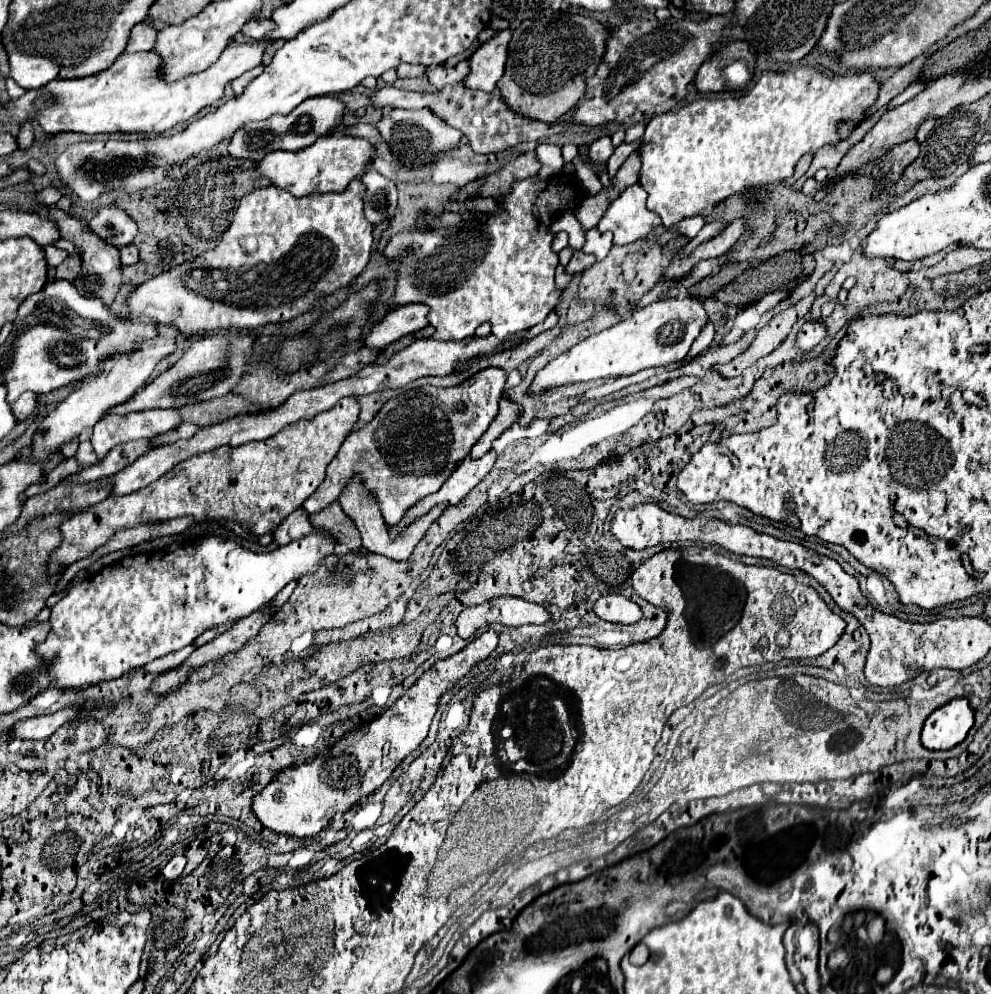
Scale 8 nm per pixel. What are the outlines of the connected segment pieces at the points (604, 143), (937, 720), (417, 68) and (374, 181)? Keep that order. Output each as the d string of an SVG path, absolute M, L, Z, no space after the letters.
M602 136L602 138L598 138L598 140L594 140L594 142L590 144L590 148L588 148L588 158L590 158L590 162L594 162L594 164L602 164L602 162L606 162L606 160L612 156L612 152L614 152L614 146L612 146L610 136Z
M954 698L952 702L936 708L926 718L926 724L924 724L924 730L922 730L922 746L930 748L930 750L954 748L956 744L960 744L966 738L972 724L974 724L974 708L970 706L970 698Z
M400 64L396 68L398 72L398 78L414 78L414 76L422 76L426 70L426 66L422 64Z
M370 170L366 172L360 182L366 186L364 196L364 214L372 224L388 222L394 216L398 194L396 184L388 178L384 178L380 172Z

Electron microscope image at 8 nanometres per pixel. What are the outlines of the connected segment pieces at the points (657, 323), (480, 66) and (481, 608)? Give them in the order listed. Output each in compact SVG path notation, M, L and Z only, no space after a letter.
M686 296L682 300L666 298L666 300L652 302L650 306L634 312L630 318L614 324L612 328L606 328L598 334L588 336L586 340L576 344L568 354L562 354L562 356L554 358L544 370L538 372L534 384L530 386L530 394L542 394L544 390L550 390L550 388L556 388L556 386L562 386L562 384L570 384L570 382L584 382L584 380L598 380L598 378L618 378L618 376L634 374L642 368L652 368L652 366L678 362L688 354L692 342L700 334L706 320L708 320L708 314L704 310L702 300L698 300L698 298Z
M510 28L500 30L494 38L484 42L468 60L470 72L462 80L466 88L472 90L484 90L484 92L494 92L496 82L504 74L504 64L506 64L506 44L510 42Z
M498 596L488 602L464 608L456 620L458 636L468 640L476 630L490 624L524 626L524 624L544 624L550 614L536 602L528 602L516 596Z

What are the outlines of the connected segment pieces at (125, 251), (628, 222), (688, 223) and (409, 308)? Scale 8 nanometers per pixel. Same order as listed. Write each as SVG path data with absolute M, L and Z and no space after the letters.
M134 244L124 246L120 250L120 254L122 254L122 266L132 266L132 264L136 264L140 260L140 250Z
M634 184L608 206L604 218L598 222L598 230L610 230L614 234L614 244L624 246L646 238L652 228L660 224L660 216L646 208L646 192Z
M690 216L690 218L680 220L678 224L674 224L674 228L680 230L680 232L684 232L684 236L688 236L688 238L694 238L702 230L702 226L704 226L702 216Z
M406 304L402 308L390 310L388 316L376 322L364 336L364 346L380 350L406 334L426 328L429 325L427 314L428 308L424 304Z

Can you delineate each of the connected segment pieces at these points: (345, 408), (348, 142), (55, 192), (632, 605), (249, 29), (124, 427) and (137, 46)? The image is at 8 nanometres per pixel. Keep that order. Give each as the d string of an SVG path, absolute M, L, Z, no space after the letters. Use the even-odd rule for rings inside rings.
M356 396L344 398L332 410L320 412L312 420L300 420L300 422L280 430L272 438L266 438L260 442L248 442L248 444L242 444L236 448L222 446L218 450L210 450L210 452L192 456L190 460L174 466L170 472L166 472L156 482L152 482L150 486L146 486L138 492L132 492L126 496L108 496L104 502L92 506L86 512L74 514L70 520L66 520L60 526L64 540L62 540L62 546L52 554L50 570L56 572L58 566L68 566L68 564L74 564L76 560L86 558L96 548L106 544L118 528L134 528L134 526L140 526L140 524L146 524L152 520L172 520L172 518L180 518L184 514L192 514L198 520L202 520L206 516L236 520L236 522L248 524L256 536L264 536L266 532L276 530L278 524L288 514L292 514L296 508L300 508L302 502L322 484L322 480L326 476L326 466L336 456L338 448L342 446L342 440L354 428L358 414L360 414L358 398Z
M328 134L318 138L312 146L302 152L272 152L258 162L258 172L268 176L278 188L292 192L294 196L308 196L310 192L340 192L354 178L360 178L368 164L372 162L374 148L364 138L354 138L348 134Z
M44 188L38 194L38 200L44 204L56 204L60 198L62 198L62 190L58 190L58 188Z
M604 594L600 596L592 610L598 618L612 622L612 624L634 624L642 618L642 610L636 602L622 594Z
M250 18L244 26L242 26L242 34L252 38L252 40L260 40L270 28L274 28L274 22L270 22L268 18Z
M150 408L150 410L140 410L140 412L130 412L124 416L104 416L98 420L94 426L92 434L92 446L94 452L100 460L106 458L106 454L122 444L130 442L142 436L162 436L170 430L174 430L182 422L182 416L176 408Z
M140 22L132 28L126 52L134 54L134 52L142 52L142 50L152 50L156 44L156 36L158 36L158 28L152 22Z

